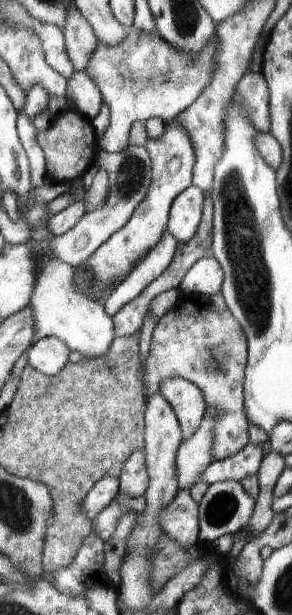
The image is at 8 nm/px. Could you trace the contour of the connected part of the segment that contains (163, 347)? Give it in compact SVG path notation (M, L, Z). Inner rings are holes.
M183 294L154 326L150 353L144 365L146 388L143 395L147 398L158 393L164 379L182 378L194 383L202 391L208 407L212 407L216 413L210 455L212 459L224 461L242 451L249 441L249 425L242 399L246 364L246 335L230 313L222 294Z

